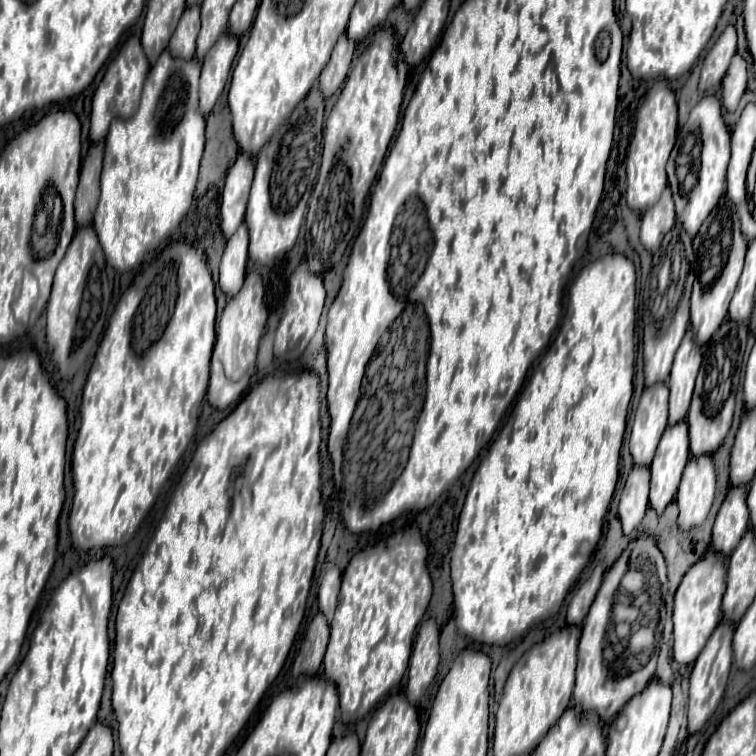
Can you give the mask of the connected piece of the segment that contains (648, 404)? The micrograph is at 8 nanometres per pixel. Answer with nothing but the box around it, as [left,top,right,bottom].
[631,384,669,468]

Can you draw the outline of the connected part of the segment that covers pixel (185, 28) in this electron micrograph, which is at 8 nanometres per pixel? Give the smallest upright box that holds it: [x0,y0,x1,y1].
[169,6,201,60]

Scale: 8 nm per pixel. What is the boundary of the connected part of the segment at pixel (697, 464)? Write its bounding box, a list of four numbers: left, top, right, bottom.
[677,456,717,530]

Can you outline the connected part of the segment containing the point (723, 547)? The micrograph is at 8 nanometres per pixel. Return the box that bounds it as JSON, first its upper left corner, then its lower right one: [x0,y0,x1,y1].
[713,486,749,558]

